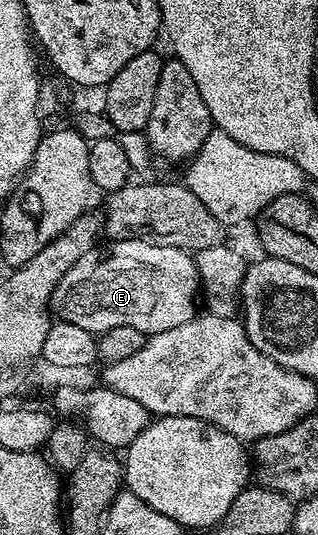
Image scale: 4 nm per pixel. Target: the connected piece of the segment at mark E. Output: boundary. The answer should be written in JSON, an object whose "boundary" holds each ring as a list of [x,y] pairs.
{"boundary":[[[115,239],[95,245],[64,273],[64,277],[60,277],[50,298],[50,309],[58,319],[68,321],[68,325],[80,325],[80,329],[95,335],[125,325],[139,329],[149,337],[176,329],[194,318],[194,301],[197,302],[199,289],[198,270],[189,252],[179,247],[160,246],[146,239]]]}

